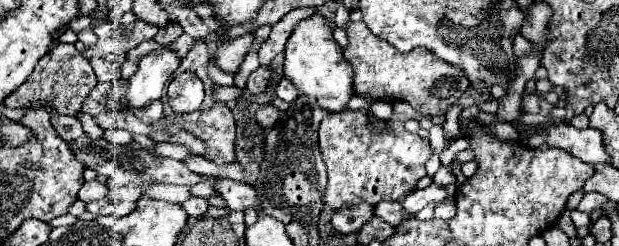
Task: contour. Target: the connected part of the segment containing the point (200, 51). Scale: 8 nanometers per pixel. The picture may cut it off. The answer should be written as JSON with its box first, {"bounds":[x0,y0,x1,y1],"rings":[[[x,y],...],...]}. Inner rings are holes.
{"bounds":[172,39,215,108],"rings":[[[197,39],[188,55],[182,60],[178,70],[172,75],[172,79],[182,72],[194,72],[203,82],[205,88],[205,100],[200,108],[212,106],[215,103],[213,99],[212,82],[207,77],[207,70],[210,62],[205,39]]]}

